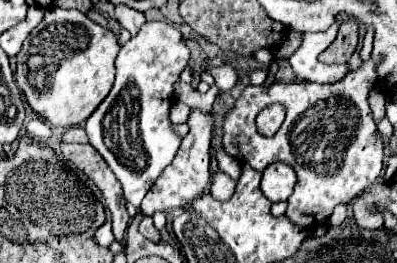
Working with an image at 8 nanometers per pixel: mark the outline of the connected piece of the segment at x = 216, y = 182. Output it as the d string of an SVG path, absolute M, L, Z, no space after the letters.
M217 171L211 179L211 195L219 201L229 201L229 197L233 197L233 191L235 191L235 181L229 175Z

